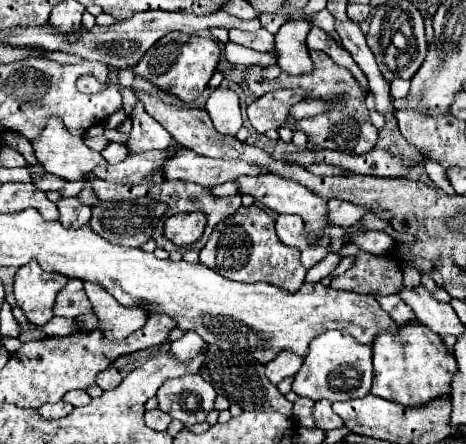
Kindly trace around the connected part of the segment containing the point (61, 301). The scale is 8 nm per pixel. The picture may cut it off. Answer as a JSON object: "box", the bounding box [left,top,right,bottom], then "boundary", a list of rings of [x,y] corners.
{"box":[54,280,90,318],"boundary":[[[70,280],[64,290],[56,296],[54,304],[54,316],[64,316],[64,318],[78,318],[86,312],[90,312],[90,300],[82,288],[80,280]]]}

